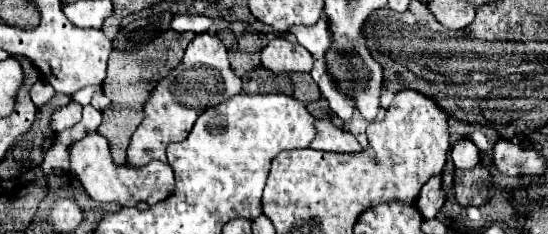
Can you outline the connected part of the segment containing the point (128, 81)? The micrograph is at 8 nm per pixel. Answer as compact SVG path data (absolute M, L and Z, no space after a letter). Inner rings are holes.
M168 30L168 32L162 32L150 44L146 44L144 48L140 48L140 52L136 52L136 54L132 54L132 50L130 52L126 52L126 50L112 50L110 52L108 76L102 84L102 92L110 98L110 106L106 108L106 112L102 112L104 120L98 128L98 134L100 136L114 134L108 140L108 144L110 144L110 152L112 152L112 158L116 164L126 164L126 148L130 144L130 136L138 128L138 124L142 122L144 104L146 104L152 88L158 84L158 80L166 78L168 72L182 62L184 50L192 38L194 38L194 34L176 34L174 30ZM132 56L136 62L140 62L138 66L132 66Z

